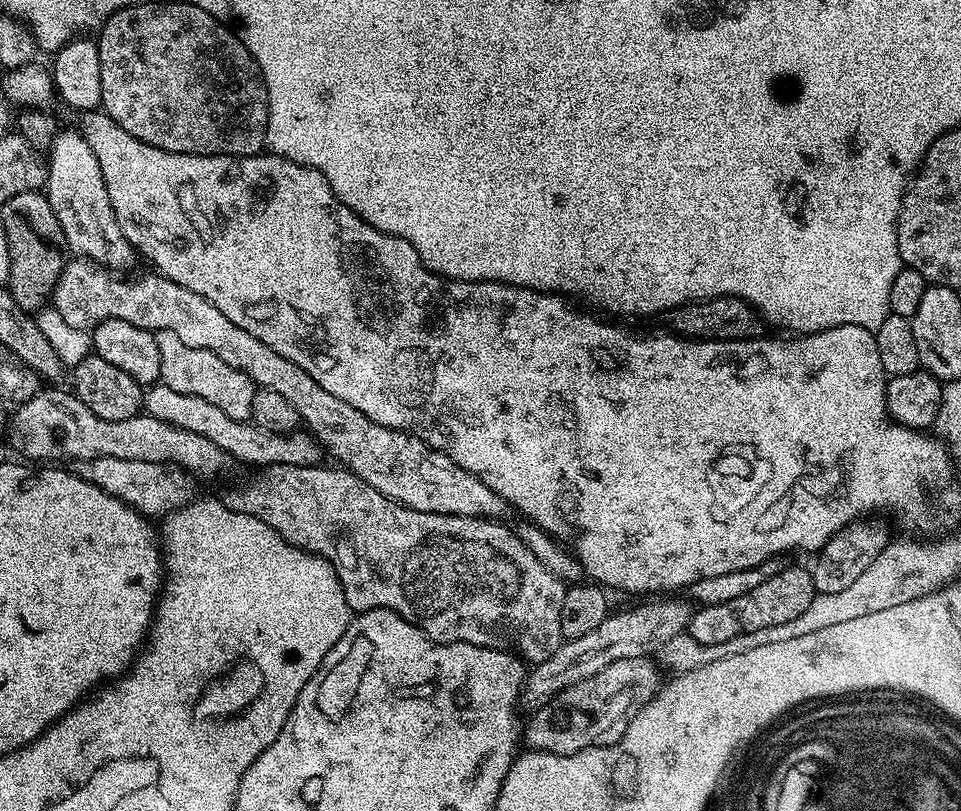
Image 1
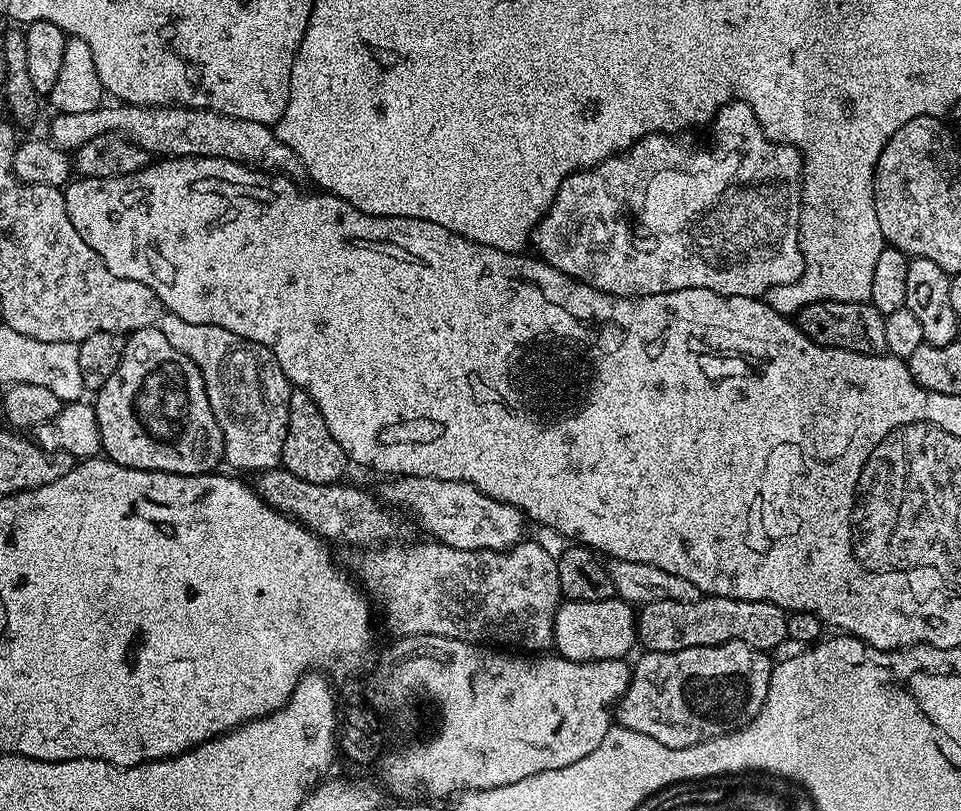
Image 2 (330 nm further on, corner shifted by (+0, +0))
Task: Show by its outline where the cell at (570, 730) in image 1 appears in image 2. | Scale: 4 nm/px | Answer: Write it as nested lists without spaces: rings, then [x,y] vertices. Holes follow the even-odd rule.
[[[731,640],[718,646],[690,646],[677,652],[645,651],[643,655],[631,665],[632,677],[628,689],[614,705],[614,720],[619,727],[638,730],[638,734],[646,734],[646,738],[654,738],[654,742],[662,742],[662,746],[689,748],[743,728],[759,714],[766,702],[774,660],[771,655],[746,646],[746,642]]]

